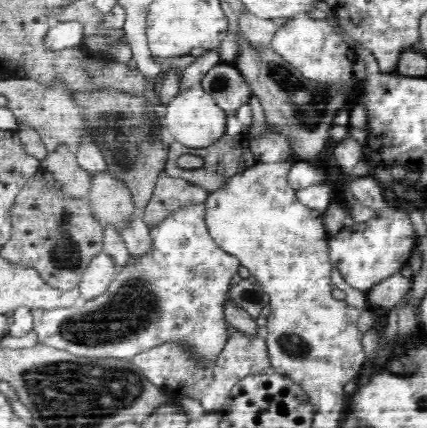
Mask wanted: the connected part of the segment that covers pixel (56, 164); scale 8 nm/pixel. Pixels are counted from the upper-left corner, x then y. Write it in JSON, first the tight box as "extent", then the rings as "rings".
{"extent":[41,145,92,197],"rings":[[[61,145],[42,159],[41,167],[53,173],[62,192],[69,197],[88,197],[92,178],[90,173],[78,164],[77,151],[77,148]]]}

